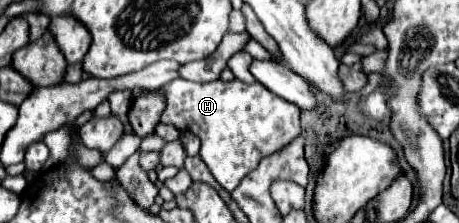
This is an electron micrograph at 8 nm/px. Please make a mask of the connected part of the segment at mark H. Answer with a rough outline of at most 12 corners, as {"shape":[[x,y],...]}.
{"shape":[[260,82],[162,86],[162,122],[202,140],[224,190],[300,136]]}

